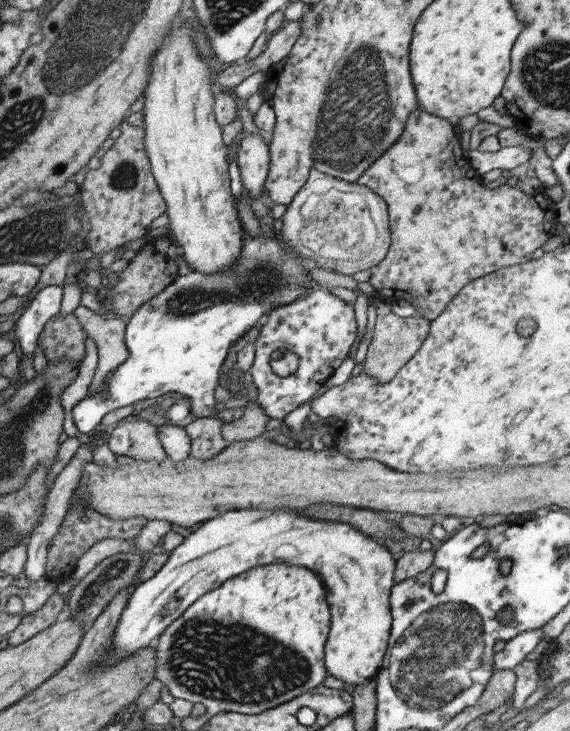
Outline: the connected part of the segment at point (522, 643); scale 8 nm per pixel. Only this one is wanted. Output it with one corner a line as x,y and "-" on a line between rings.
539,629
525,631
514,636
511,640
505,642
503,650
493,655
493,670
502,671
503,669
511,670
515,668
537,646
541,638
543,636

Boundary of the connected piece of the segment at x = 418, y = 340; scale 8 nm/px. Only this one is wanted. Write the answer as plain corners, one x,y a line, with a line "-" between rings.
374,295
367,298
368,302
373,300
376,304
376,323
374,326
374,334
372,341
363,361
362,371
372,376
376,381
384,383
401,368
407,360
409,360
415,351
421,346
425,340
428,331
428,321
426,318
413,315
411,317
398,317
391,312
389,308
390,302
385,302
381,297

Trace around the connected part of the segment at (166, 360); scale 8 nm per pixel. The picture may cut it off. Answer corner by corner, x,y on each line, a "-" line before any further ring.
241,231
241,242
240,242
240,251
238,252
238,257
236,261
233,261
228,267
217,269
214,273
202,273
190,270
186,275
182,277
177,276
172,280
160,293
157,293
153,298
146,300
142,305
133,313
129,322
124,326
124,343
127,347
128,357
127,360
124,360
113,372
113,375
109,379
108,392
107,396
109,398
101,398
101,386
98,389
98,392
92,397
85,397
80,402
75,404
72,409
72,421
79,432
79,437
85,438
90,436
93,432
99,429
99,424
101,422
102,416
111,409
117,407
124,407
125,405
131,405
135,402
139,402
145,399
155,402
157,399
160,399
163,396
166,396
168,392
176,392
181,398
189,404
189,410
195,411
194,418
198,419
199,417
211,417
217,414
215,409
215,398
213,397
213,392
217,385
224,384
222,377
219,375
219,368
227,356
227,351
239,338
241,338
252,326
255,324
263,314
268,314
274,310
275,307
285,306
297,300
298,297
306,297
312,291
308,283
311,278
308,275
309,266
311,266
303,260
299,259
294,252
288,247
283,250
281,246
274,240
263,237
262,235
251,236
247,231

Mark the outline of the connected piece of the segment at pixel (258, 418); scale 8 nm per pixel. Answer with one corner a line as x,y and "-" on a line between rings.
257,403
249,404
248,407
244,408
243,412
243,416
236,421
230,424
221,423
220,433
227,444
259,437
263,434
265,425
271,419

